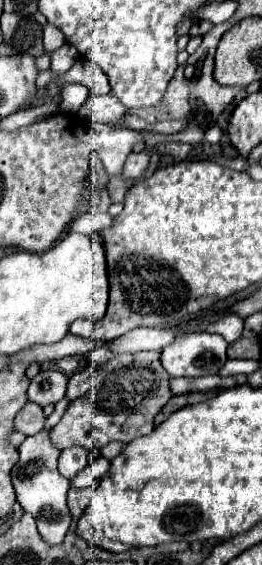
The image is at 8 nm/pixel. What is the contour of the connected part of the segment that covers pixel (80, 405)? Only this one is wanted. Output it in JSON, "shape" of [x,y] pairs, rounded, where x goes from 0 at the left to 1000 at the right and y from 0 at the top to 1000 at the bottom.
{"shape":[[[531,621],[454,628],[408,639],[408,671],[355,685],[332,699],[286,706],[233,745],[187,763],[202,788],[240,798],[263,791],[317,791],[332,798],[385,795],[424,781],[492,784],[584,763],[584,742],[615,720],[653,706],[645,660],[615,646],[615,621]]]}

